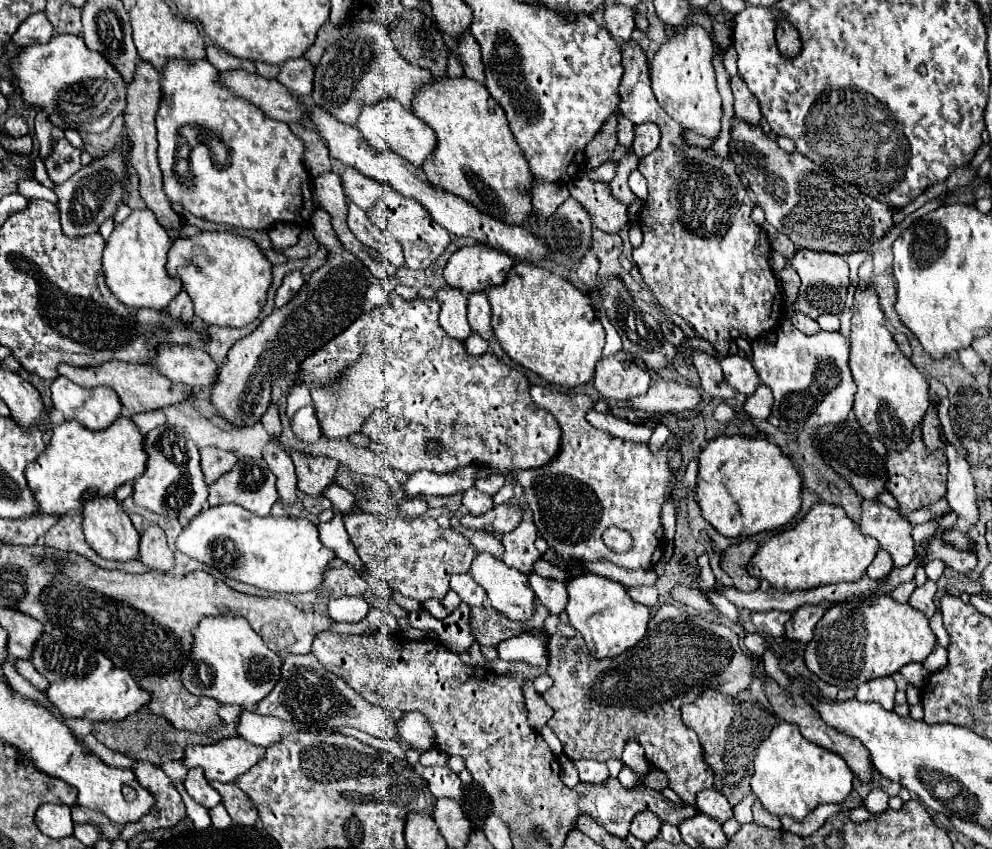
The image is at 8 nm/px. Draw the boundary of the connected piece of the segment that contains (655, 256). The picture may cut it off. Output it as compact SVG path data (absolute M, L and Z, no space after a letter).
M623 46L623 68L625 74L619 86L621 114L633 124L655 122L661 128L659 148L639 162L639 172L647 178L649 184L649 196L639 216L643 244L633 250L633 262L637 264L649 290L655 294L659 306L679 314L687 324L691 324L697 336L707 340L713 346L715 356L721 360L729 352L731 330L745 332L749 340L757 340L779 326L783 316L783 296L765 258L765 254L771 250L771 242L763 228L751 220L751 210L755 204L739 180L735 164L709 156L703 148L683 144L683 130L675 120L671 120L671 116L667 116L667 112L663 112L655 100L645 52L639 46Z

